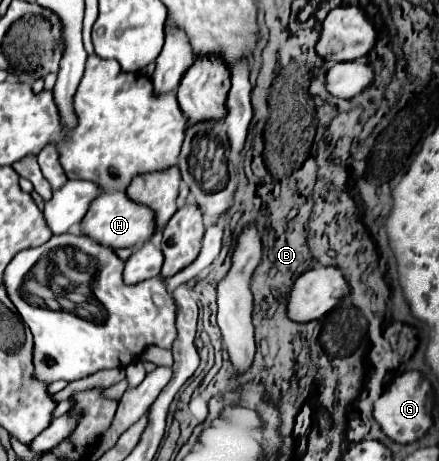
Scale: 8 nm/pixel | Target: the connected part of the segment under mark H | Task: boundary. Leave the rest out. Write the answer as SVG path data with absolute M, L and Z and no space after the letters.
M103 192L99 198L91 202L91 208L87 210L87 216L81 220L81 232L95 240L97 244L109 246L109 248L129 248L137 246L137 242L145 242L153 236L155 224L153 214L147 206L135 204L127 198L125 192Z

